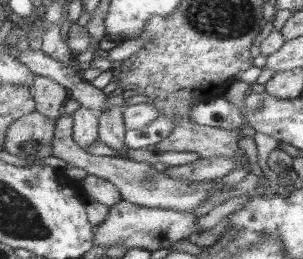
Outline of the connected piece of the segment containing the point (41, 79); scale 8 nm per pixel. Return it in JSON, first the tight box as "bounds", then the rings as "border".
{"bounds":[29,75,70,126],"border":[[[42,75],[35,77],[29,89],[35,100],[35,110],[44,117],[54,120],[54,126],[56,126],[57,120],[65,115],[64,106],[70,98],[70,91],[58,84],[58,81]]]}

